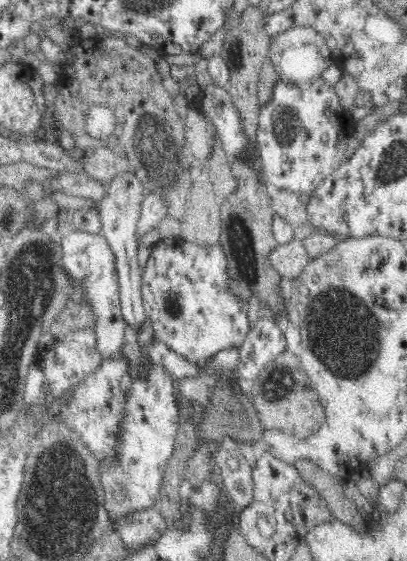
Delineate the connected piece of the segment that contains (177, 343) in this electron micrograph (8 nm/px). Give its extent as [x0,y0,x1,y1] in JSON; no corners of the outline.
[141,237,250,368]

